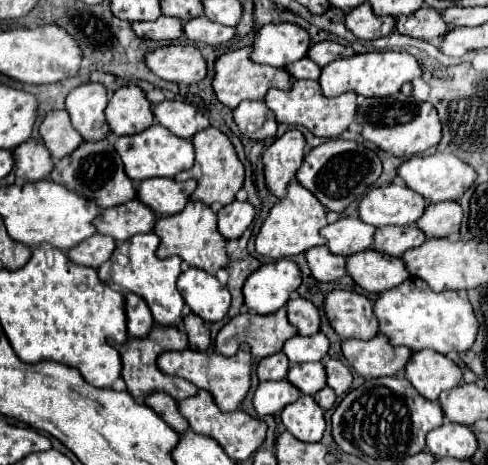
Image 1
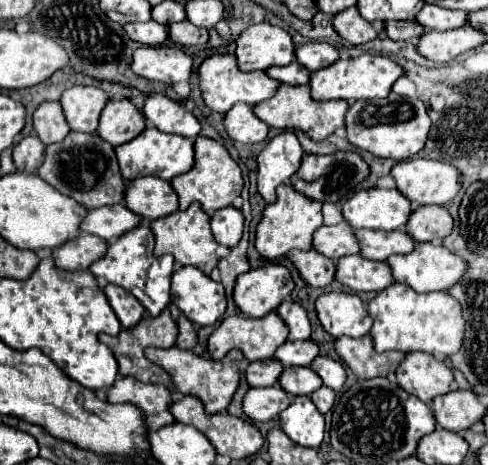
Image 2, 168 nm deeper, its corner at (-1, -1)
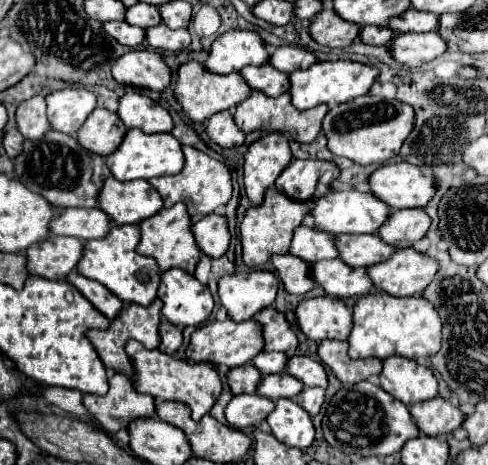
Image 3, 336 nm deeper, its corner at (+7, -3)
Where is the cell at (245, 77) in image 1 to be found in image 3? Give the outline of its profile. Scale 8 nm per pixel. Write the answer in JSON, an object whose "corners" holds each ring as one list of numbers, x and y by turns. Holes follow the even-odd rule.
{"corners":[[188,61,178,69,178,83,176,83,176,89,174,89,178,103,182,105,184,113,192,121,206,121,208,117,212,117,218,111,226,111,230,107,236,107,246,97,250,97,250,93,252,93,250,85,238,73,216,75,212,71,206,71,202,67,202,63,198,63,198,61]]}

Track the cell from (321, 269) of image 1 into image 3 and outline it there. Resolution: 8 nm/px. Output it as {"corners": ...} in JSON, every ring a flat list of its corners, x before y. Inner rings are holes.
{"corners":[[286,253,286,255,274,255,270,261,276,267,280,279,284,281,284,287,288,293,304,295,314,287,310,265,300,257]]}

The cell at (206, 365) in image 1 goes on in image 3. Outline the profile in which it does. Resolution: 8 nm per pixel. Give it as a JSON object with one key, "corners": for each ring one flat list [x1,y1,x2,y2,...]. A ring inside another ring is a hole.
{"corners":[[130,339,126,343,126,353,136,369,136,389,140,393,148,393,156,399,162,401,182,401,192,409,192,419,200,421,202,415,206,415,212,405,216,403,216,399,222,393,222,381,218,377,216,365,212,363,188,363,184,359,176,359,172,355,160,353,158,349,146,349,144,345,140,345,138,341]]}

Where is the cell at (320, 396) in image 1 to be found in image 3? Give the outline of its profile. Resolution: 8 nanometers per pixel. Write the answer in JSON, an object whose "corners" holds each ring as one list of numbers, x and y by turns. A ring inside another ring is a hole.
{"corners":[[306,387,296,397,296,403,300,407,304,407,314,417,314,415,318,415,318,411,320,411,320,407,324,403,324,389,320,389,320,387]]}

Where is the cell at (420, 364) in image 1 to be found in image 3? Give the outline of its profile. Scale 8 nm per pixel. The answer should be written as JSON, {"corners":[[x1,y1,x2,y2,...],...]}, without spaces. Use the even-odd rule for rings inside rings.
{"corners":[[396,355,384,359,380,387,400,399,406,407,438,395,438,379,426,365]]}

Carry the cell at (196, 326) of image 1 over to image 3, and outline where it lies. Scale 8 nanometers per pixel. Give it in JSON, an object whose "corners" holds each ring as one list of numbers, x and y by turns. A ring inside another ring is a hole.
{"corners":[[162,321,162,325,160,325,160,335,162,335,162,343,160,343,158,349,160,349,162,353,172,355,172,353,176,353,178,347,182,345,182,331,180,331,176,325,172,325,170,321]]}

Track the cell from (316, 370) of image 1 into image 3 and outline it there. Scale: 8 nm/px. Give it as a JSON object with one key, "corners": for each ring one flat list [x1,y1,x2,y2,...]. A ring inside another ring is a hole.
{"corners":[[276,373,276,375,264,375,256,393,276,401,280,397,294,399,300,393,300,389,304,389,304,385,300,385,296,377,288,377,288,373]]}

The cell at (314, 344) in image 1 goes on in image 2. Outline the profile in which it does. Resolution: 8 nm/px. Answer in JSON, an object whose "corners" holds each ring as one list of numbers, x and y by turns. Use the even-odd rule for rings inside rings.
{"corners":[[286,341,276,353,274,359,278,359,284,367,306,367,312,363,312,359,318,355,318,347,314,341]]}

